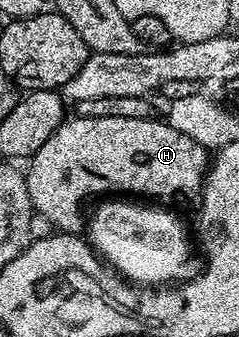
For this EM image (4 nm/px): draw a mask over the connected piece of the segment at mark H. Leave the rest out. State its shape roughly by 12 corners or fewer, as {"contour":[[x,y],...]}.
{"contour":[[69,117],[26,166],[33,211],[180,202],[209,151],[167,121]]}

